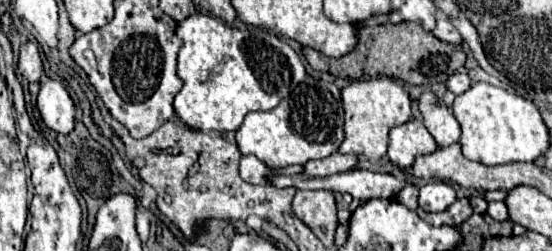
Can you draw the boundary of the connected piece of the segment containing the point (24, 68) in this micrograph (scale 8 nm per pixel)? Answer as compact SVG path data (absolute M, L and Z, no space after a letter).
M24 41L22 43L20 59L18 59L18 71L30 83L32 81L40 81L44 77L42 59L40 59L40 51L38 51L38 43L36 41Z

